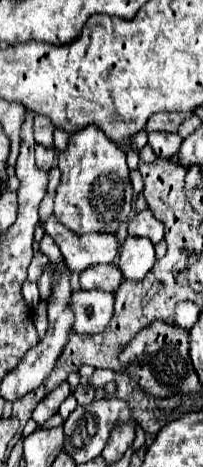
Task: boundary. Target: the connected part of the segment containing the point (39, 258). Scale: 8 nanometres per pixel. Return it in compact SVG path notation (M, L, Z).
M40 251L34 253L34 259L32 259L30 267L28 267L28 279L30 281L38 281L38 277L42 275L46 265L48 265L48 257L44 253L40 253Z

